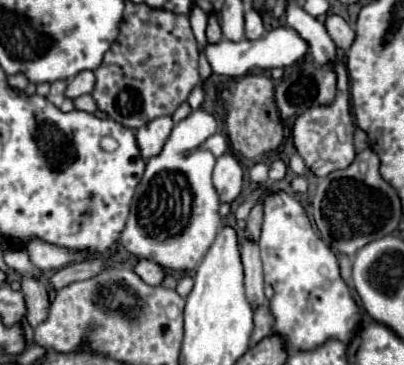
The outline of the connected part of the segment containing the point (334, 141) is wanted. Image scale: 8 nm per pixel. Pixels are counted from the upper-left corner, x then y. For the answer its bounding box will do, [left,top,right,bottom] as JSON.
[292,63,354,177]

